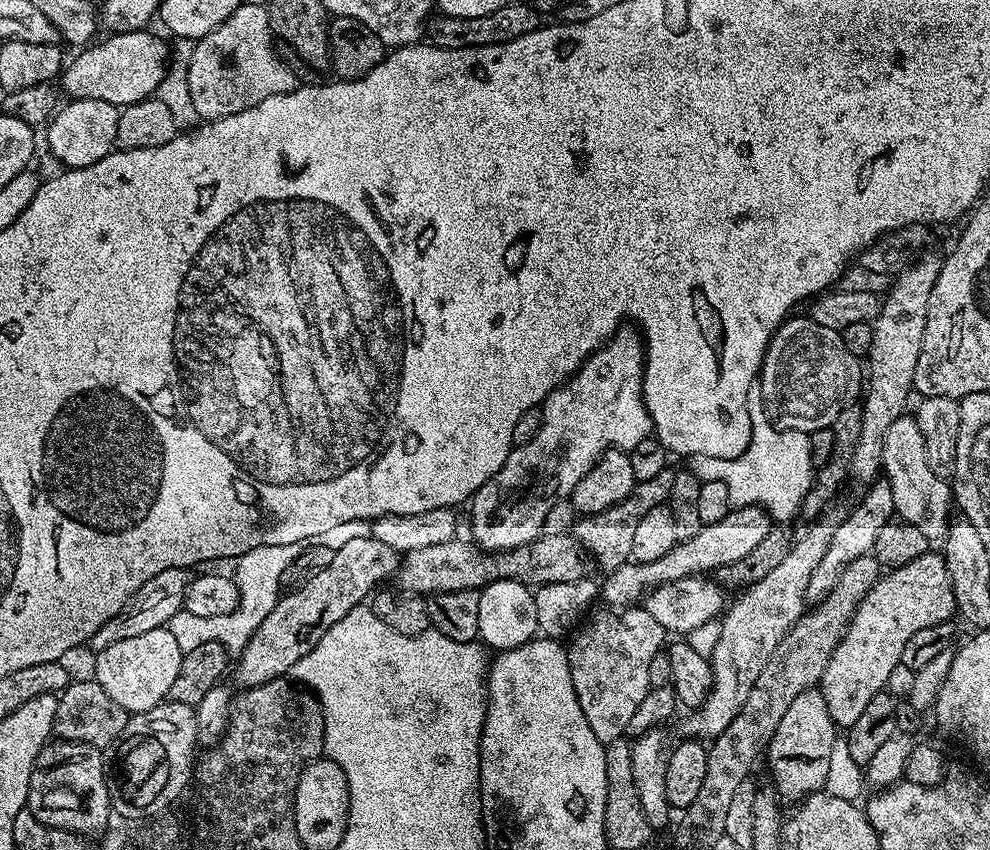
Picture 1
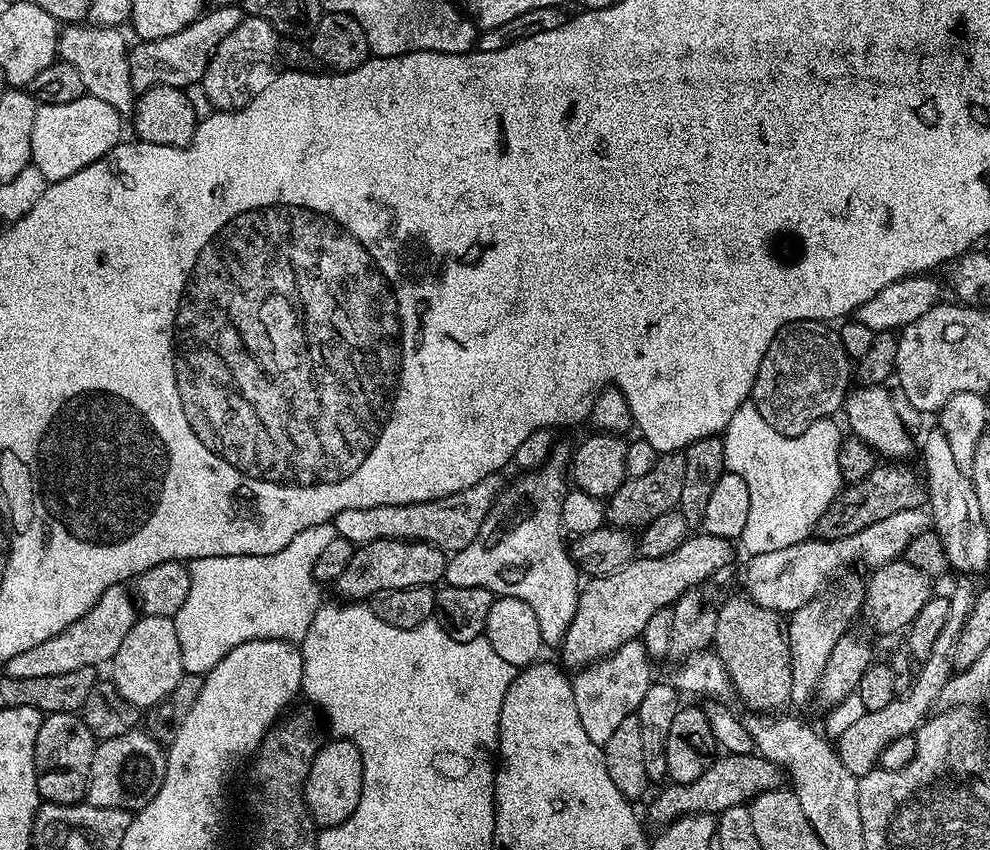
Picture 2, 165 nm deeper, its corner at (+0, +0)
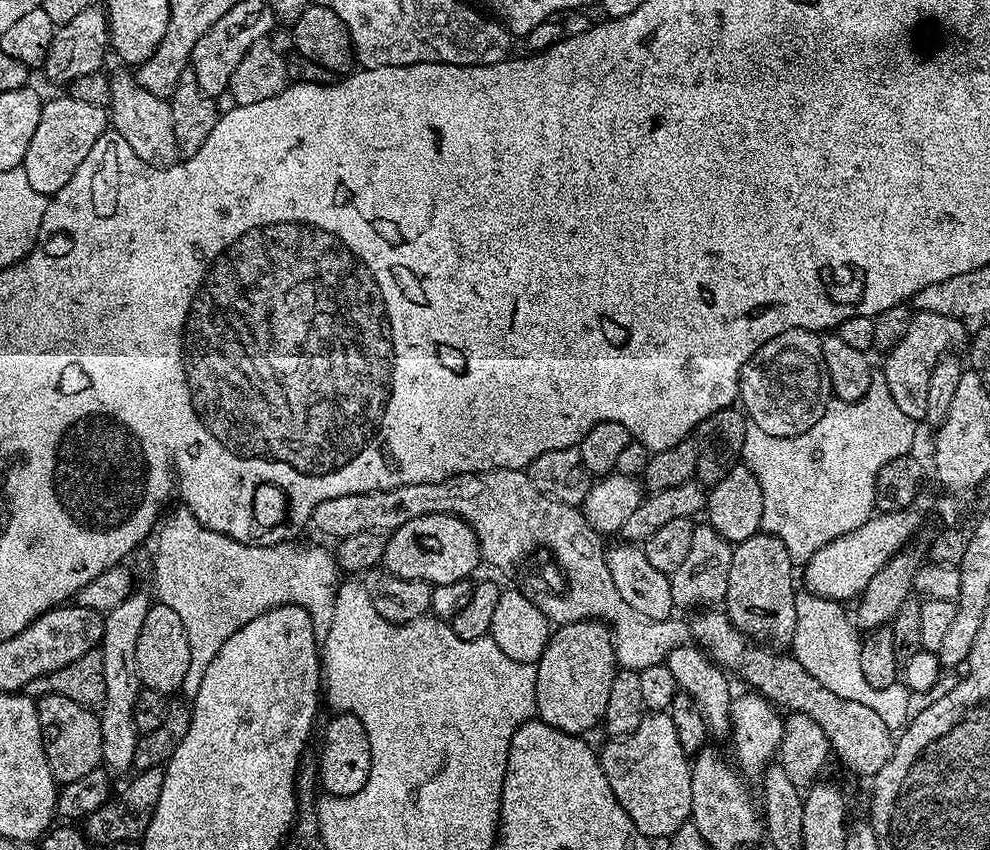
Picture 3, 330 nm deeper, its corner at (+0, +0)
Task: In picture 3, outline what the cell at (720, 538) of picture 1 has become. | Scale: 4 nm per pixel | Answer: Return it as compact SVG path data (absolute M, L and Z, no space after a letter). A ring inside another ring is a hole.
M579 620L573 624L561 624L548 637L548 643L535 663L536 665L536 710L535 715L544 724L554 726L571 736L583 737L592 727L599 725L606 714L606 698L610 698L610 682L614 682L614 674L618 671L616 656L612 653L612 634L607 624L598 620Z

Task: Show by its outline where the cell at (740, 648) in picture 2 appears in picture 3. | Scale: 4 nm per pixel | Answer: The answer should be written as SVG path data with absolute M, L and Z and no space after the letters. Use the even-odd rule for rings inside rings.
M757 534L746 538L746 542L735 545L732 550L730 583L726 585L723 611L728 613L730 622L738 631L746 633L750 640L773 650L787 649L794 638L794 622L796 621L794 602L798 584L792 581L792 567L794 567L794 561L790 553L782 546L782 542L767 534Z

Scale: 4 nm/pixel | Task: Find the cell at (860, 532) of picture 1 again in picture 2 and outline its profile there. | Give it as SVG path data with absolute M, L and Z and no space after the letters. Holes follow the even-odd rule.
M841 575L819 596L806 602L806 606L802 606L787 617L793 705L804 704L808 699L811 701L815 697L816 687L822 678L822 670L826 670L826 662L830 662L830 650L834 650L834 642L838 642L838 638L845 636L853 627L852 619L861 615L864 606L865 581L852 575Z

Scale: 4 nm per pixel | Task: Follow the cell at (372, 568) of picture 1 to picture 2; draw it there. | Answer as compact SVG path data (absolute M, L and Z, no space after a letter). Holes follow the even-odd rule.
M379 540L369 544L361 544L350 558L350 566L334 582L334 588L341 592L343 599L348 602L364 602L378 590L398 590L413 588L416 584L436 586L443 581L446 554L433 544L424 544L420 540Z

